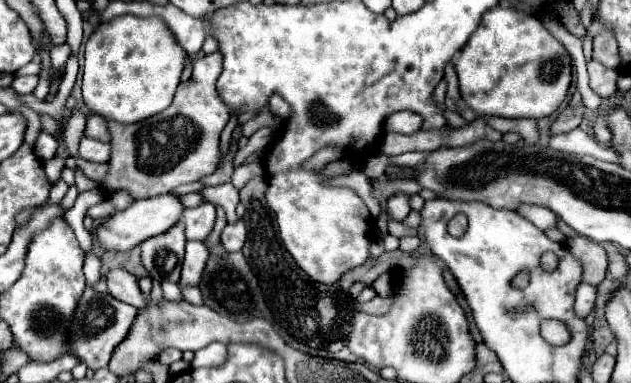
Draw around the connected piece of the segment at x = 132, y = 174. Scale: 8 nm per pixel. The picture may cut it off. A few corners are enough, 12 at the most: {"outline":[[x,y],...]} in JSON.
{"outline":[[223,54],[199,58],[169,108],[115,124],[109,174],[65,212],[81,248],[103,194],[167,194],[215,172],[229,120]]}

